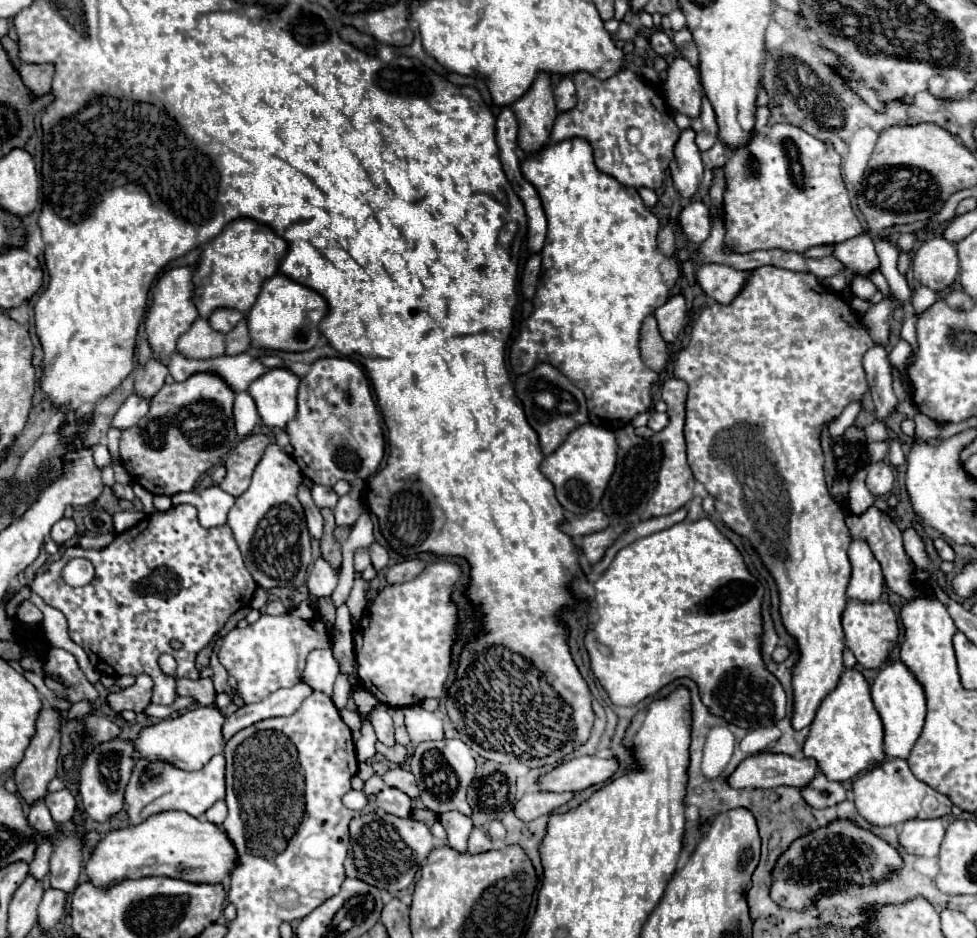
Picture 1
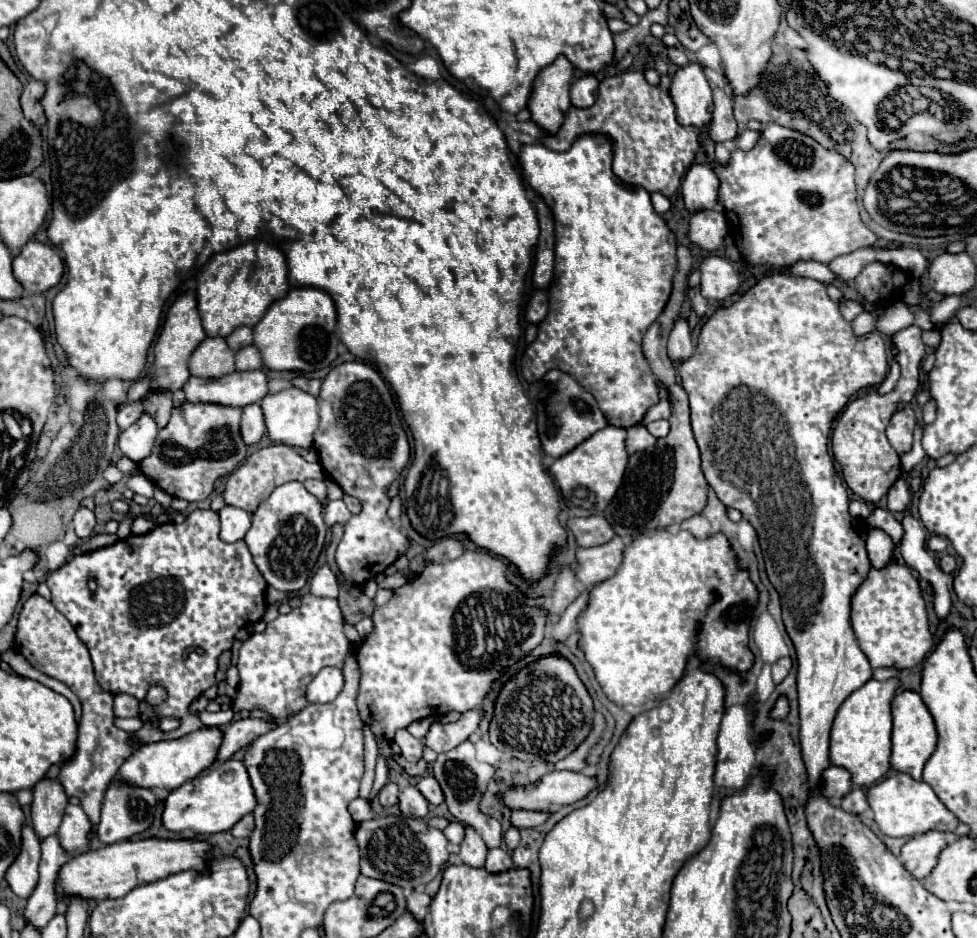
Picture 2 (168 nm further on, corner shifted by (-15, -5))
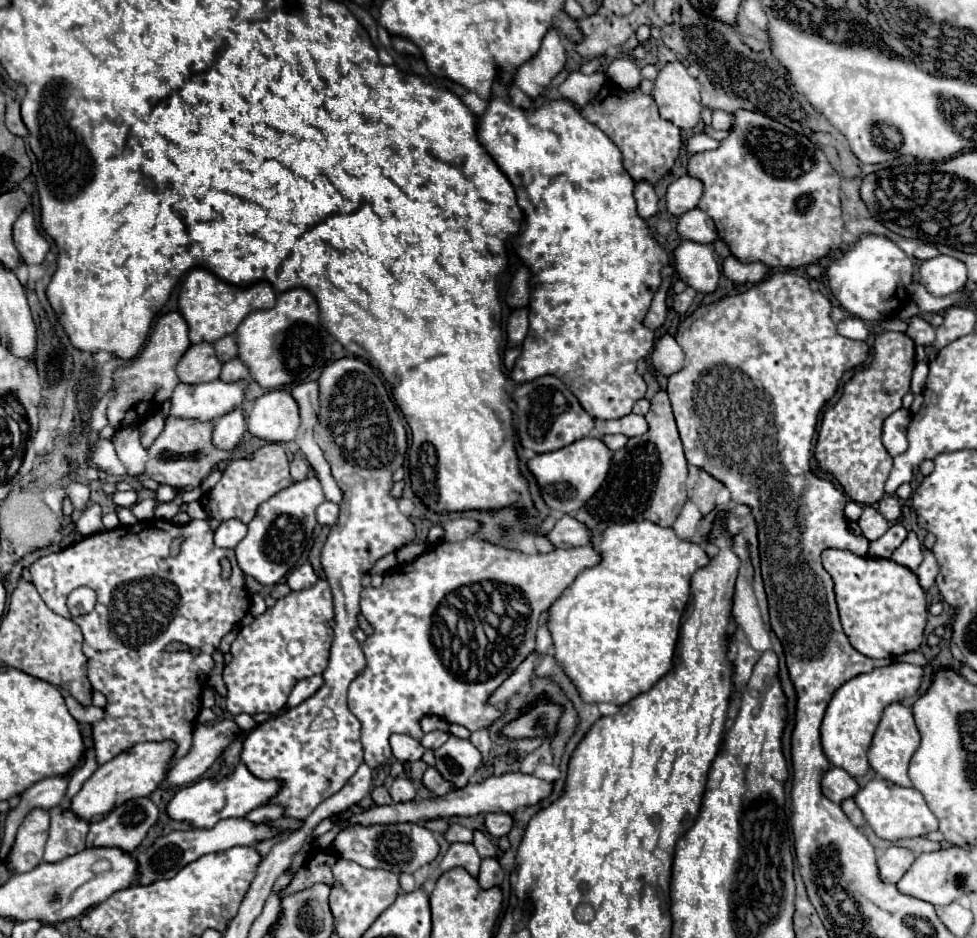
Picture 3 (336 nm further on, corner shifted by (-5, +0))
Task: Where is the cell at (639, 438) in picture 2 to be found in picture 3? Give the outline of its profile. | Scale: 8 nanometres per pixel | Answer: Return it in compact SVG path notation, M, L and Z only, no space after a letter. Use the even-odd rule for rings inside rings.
M612 434L612 436L604 436L602 438L604 440L604 444L614 452L614 450L620 450L620 448L624 448L626 446L626 442L628 442L628 438L624 436L624 434Z

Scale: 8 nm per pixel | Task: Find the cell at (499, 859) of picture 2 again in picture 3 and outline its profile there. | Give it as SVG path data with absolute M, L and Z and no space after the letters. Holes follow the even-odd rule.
M484 858L480 864L480 874L478 874L478 882L482 888L492 888L492 886L500 886L504 880L504 870L498 864L496 858Z

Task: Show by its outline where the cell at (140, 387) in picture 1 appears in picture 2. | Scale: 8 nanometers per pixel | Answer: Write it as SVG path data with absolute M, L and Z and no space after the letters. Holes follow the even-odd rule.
M168 389L150 391L142 399L142 405L144 405L144 413L148 413L156 421L158 429L168 425L168 419L172 413L172 393Z

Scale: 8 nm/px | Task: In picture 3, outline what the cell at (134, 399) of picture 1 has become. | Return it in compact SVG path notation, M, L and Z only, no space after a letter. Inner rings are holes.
M130 424L126 428L118 428L112 442L114 442L118 458L122 460L122 464L128 470L128 476L142 474L148 456L146 456L146 448L142 448L142 444L140 444L138 426Z

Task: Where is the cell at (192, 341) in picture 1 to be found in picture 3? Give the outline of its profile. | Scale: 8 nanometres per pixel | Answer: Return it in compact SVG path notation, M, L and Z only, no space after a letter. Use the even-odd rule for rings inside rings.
M200 342L200 344L192 344L186 350L186 354L176 366L176 374L180 382L202 384L202 382L216 380L220 376L220 368L222 364L216 358L214 346L210 342Z

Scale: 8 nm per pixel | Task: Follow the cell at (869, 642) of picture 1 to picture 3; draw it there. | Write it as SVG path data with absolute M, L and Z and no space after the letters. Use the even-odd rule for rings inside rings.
M824 550L822 564L834 578L840 620L850 644L868 658L896 658L920 648L928 602L918 576L894 560L860 558L848 550Z

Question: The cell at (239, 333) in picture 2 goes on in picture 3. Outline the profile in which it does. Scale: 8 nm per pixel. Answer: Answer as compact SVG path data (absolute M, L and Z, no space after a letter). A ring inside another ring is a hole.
M232 334L216 340L214 348L216 348L216 356L218 356L220 362L228 362L228 360L238 356L238 346L236 346L236 340L234 340Z

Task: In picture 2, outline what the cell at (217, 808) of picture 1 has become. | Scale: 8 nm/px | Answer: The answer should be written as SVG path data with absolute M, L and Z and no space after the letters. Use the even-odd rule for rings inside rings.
M244 815L244 817L230 829L230 833L232 833L234 837L248 837L252 831L254 831L254 817L252 817L252 815Z

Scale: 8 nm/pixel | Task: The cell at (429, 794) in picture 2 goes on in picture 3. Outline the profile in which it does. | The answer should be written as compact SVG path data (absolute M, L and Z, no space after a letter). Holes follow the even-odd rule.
M428 768L426 772L424 772L424 776L422 776L422 784L424 784L424 788L428 788L434 796L444 796L446 792L450 792L450 782L446 782L438 772L436 772L436 768Z

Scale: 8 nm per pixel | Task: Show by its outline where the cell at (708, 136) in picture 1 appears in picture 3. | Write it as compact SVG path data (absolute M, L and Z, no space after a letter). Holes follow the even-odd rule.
M714 110L714 112L712 112L712 128L714 128L714 130L730 130L732 120L734 120L734 118L732 118L730 114L722 112L722 110Z

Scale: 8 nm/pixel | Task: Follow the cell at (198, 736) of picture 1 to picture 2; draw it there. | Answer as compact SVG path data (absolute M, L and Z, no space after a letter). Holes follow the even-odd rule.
M204 727L194 733L188 733L180 739L172 741L158 741L158 743L148 743L140 745L118 769L120 781L132 787L142 787L142 789L166 789L174 791L186 781L192 781L198 777L204 769L208 769L214 759L216 759L216 749L220 747L222 733L216 727Z

